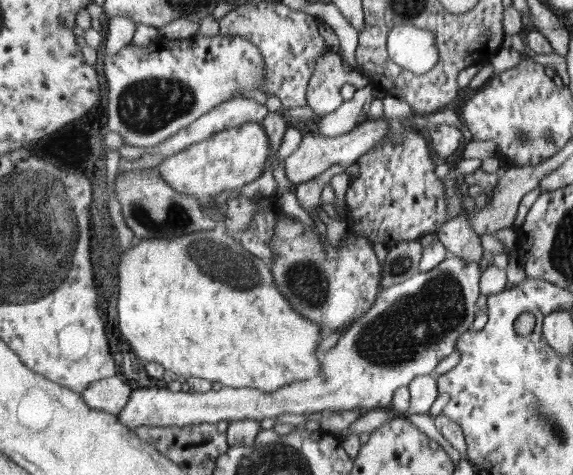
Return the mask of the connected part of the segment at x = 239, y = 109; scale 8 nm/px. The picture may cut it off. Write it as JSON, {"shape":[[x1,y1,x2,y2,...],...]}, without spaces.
{"shape":[[229,98,215,109,203,114,191,125,179,130,165,142,148,149,148,152,161,154,163,158,166,158,227,128,237,127,244,123,260,123,267,114,267,106,258,103,253,98]]}

